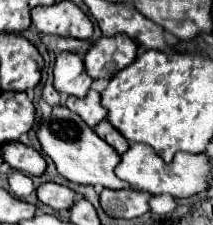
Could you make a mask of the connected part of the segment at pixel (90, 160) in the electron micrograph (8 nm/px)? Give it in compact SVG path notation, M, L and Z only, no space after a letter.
M55 106L51 120L45 124L41 124L37 138L41 142L43 152L55 162L57 172L61 176L65 176L69 182L77 182L77 184L93 184L93 186L103 186L103 188L111 188L111 190L129 190L131 184L119 180L115 176L115 166L119 164L119 154L115 152L115 148L111 148L109 144L105 144L105 140L101 140L75 112L71 112L65 106Z

